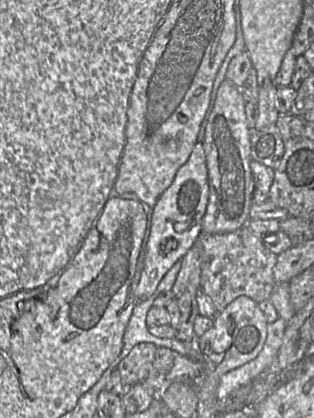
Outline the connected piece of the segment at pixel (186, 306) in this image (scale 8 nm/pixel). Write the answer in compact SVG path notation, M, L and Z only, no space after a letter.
M196 243L183 256L181 267L171 290L180 309L180 325L175 338L183 342L194 342L198 336L194 332L194 321L199 316L196 293L200 289L201 254Z

